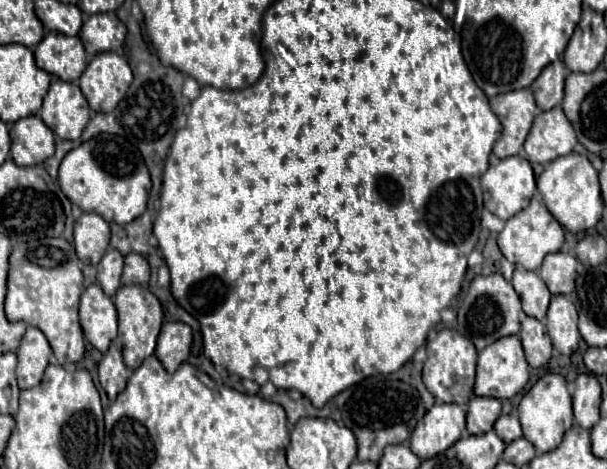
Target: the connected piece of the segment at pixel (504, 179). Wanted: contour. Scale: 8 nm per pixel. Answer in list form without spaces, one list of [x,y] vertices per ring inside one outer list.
[[[518,154],[490,166],[480,182],[484,188],[484,206],[502,220],[524,210],[536,192],[532,166]]]

